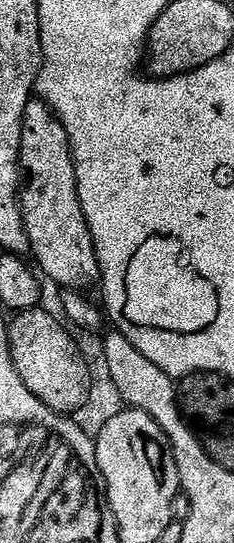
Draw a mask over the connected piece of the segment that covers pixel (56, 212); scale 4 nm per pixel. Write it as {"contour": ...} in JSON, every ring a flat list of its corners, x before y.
{"contour":[[35,97,25,105,23,132,19,146,19,204,23,214,23,231,31,246,30,254,39,262,38,270,48,275,59,289,87,289,100,282,99,258,93,245,91,230,79,200,79,186,75,176,75,158,71,156,71,142,63,122,55,116,46,101]]}

